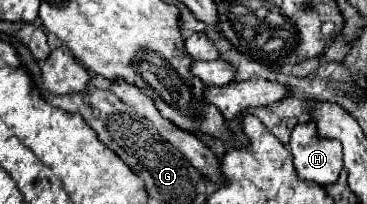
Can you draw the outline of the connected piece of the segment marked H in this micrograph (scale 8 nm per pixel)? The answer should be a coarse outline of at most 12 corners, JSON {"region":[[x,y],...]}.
{"region":[[313,120],[295,126],[289,148],[299,178],[337,182],[341,142],[317,136]]}

